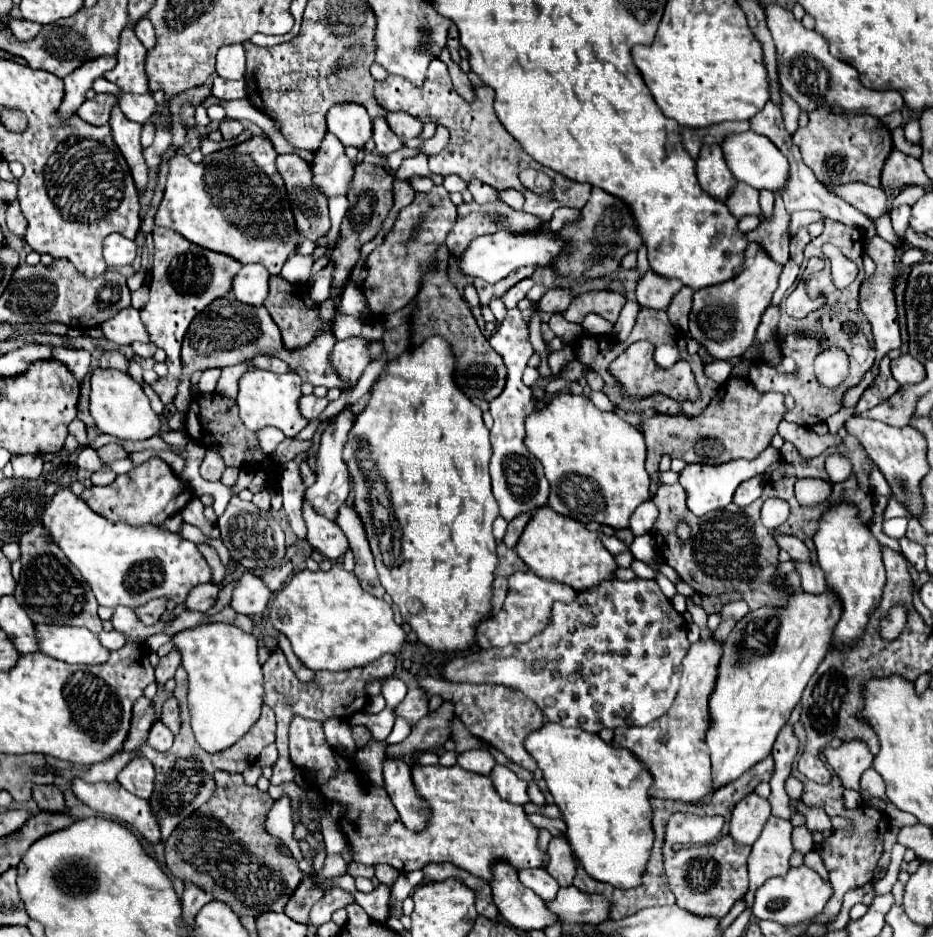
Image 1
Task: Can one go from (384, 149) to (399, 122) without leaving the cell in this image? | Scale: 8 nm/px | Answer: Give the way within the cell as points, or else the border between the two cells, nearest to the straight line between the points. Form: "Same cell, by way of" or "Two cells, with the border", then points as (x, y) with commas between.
Two cells, with the border (386, 117), (387, 123), (389, 124), (391, 131), (393, 131), (393, 133), (395, 133), (395, 135), (397, 135), (397, 137), (402, 142)

